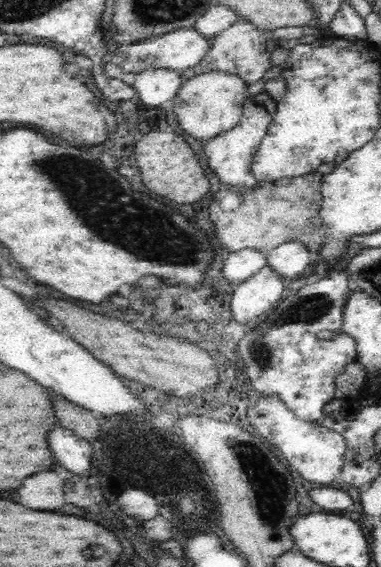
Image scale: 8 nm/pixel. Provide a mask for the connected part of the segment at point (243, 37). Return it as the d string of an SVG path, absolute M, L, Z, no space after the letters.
M240 18L223 32L220 32L217 37L213 37L213 46L210 51L203 57L203 60L185 70L181 76L186 79L194 74L201 74L204 71L219 69L231 73L237 73L243 77L243 80L250 85L258 82L263 74L270 69L271 54L281 48L279 40L273 34L273 31L264 31L255 24L251 23L247 18Z

